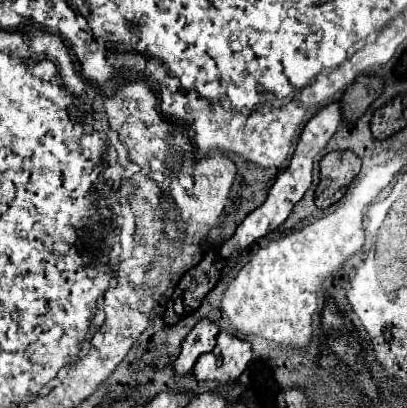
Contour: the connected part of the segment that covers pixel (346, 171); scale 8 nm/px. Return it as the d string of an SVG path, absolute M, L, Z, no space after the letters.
M329 152L321 160L321 180L315 190L315 204L329 208L347 192L351 180L359 174L361 158L353 152Z

